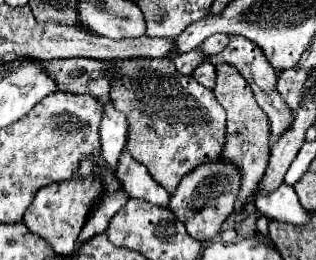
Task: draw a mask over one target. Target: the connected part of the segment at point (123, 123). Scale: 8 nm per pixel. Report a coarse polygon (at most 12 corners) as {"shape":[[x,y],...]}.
{"shape":[[113,103],[103,105],[101,155],[117,169],[129,123]]}

